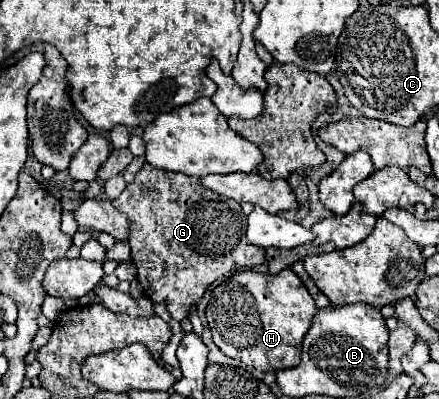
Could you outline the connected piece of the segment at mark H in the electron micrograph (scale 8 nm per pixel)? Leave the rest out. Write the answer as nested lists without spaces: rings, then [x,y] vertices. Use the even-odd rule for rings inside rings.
[[[247,269],[213,287],[205,317],[215,345],[227,357],[259,371],[279,371],[299,365],[301,341],[315,313],[313,297],[291,269],[283,269],[277,275]]]

